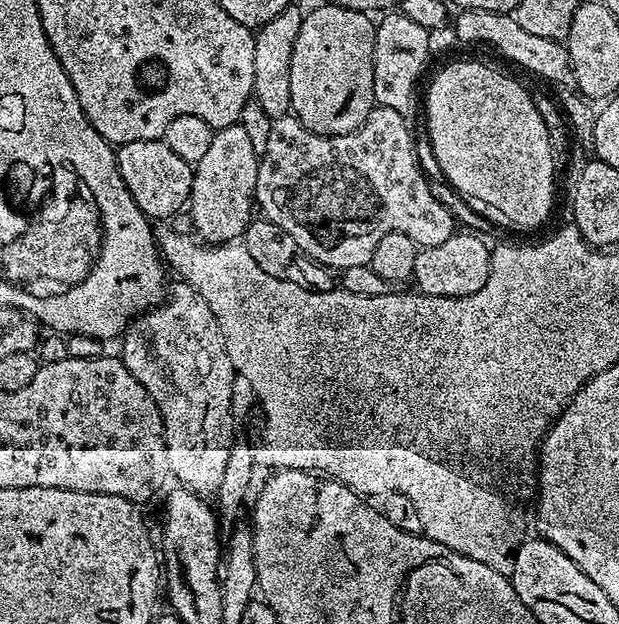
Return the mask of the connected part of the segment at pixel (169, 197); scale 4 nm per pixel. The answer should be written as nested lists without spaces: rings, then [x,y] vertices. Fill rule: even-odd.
[[[159,138],[134,140],[116,150],[116,163],[122,180],[134,196],[134,204],[150,220],[172,218],[180,209],[189,205],[192,196],[193,163],[182,160]]]

